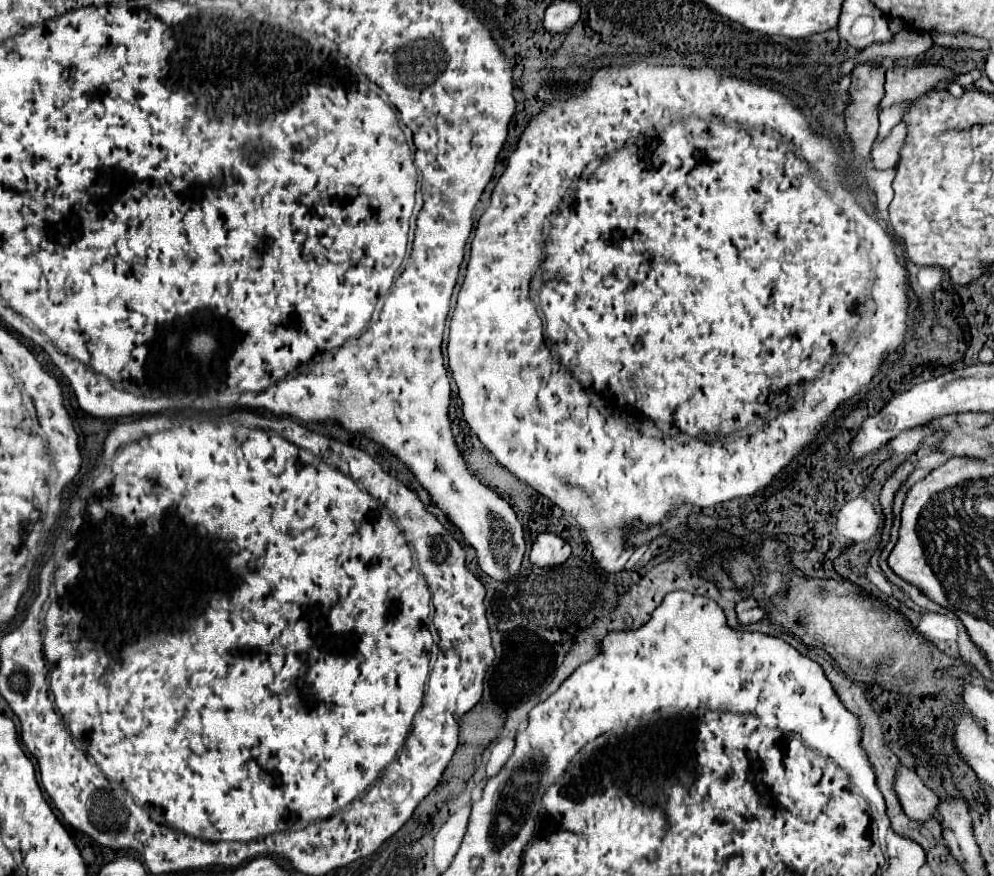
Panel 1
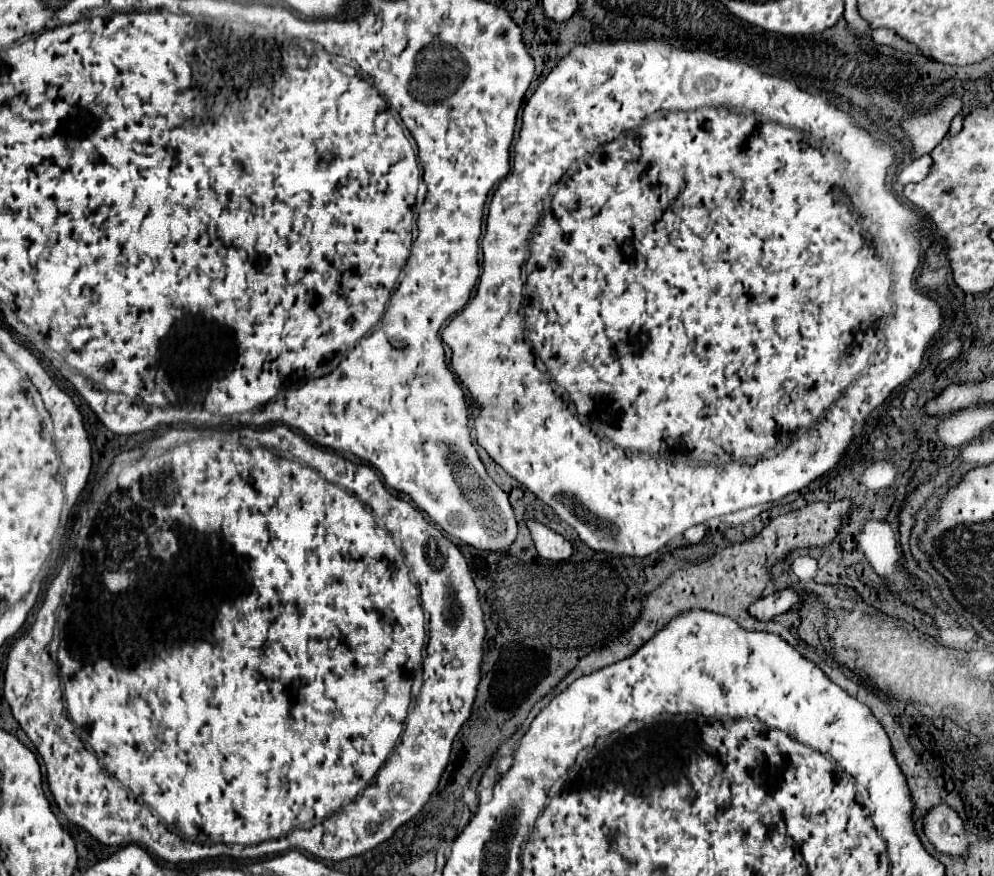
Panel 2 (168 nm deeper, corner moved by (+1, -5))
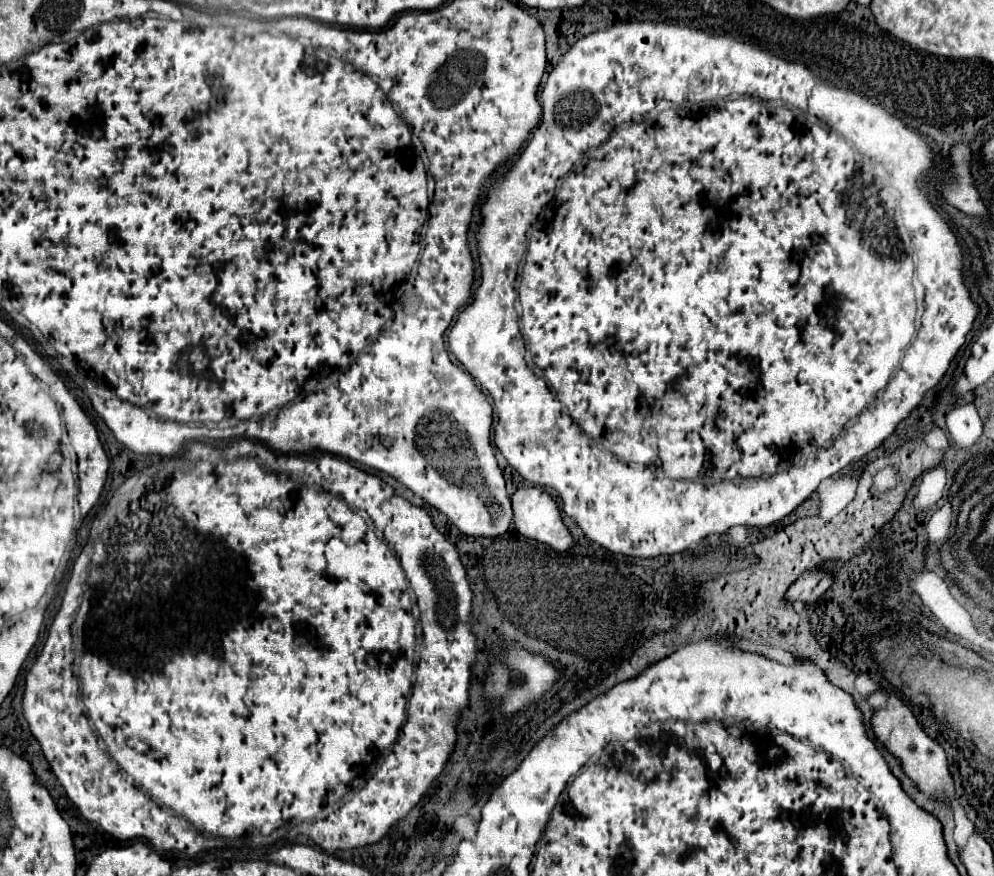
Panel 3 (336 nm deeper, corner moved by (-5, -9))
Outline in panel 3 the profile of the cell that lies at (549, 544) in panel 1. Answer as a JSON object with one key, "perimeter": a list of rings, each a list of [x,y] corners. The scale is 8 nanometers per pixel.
{"perimeter":[[[538,487],[518,489],[512,495],[514,527],[528,539],[548,545],[550,549],[564,553],[574,541],[562,523],[556,501]]]}

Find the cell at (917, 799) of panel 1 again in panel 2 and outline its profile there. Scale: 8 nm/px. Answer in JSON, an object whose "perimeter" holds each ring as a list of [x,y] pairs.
{"perimeter":[[[946,803],[934,807],[926,815],[924,831],[926,831],[926,837],[930,839],[930,843],[940,853],[946,853],[950,857],[968,855],[968,839],[964,835],[964,821]]]}

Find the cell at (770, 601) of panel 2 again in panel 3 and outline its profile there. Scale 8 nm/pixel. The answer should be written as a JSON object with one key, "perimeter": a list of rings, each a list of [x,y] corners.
{"perimeter":[[[816,569],[812,573],[804,573],[800,579],[796,579],[796,583],[792,583],[790,589],[786,591],[786,599],[788,599],[788,603],[802,601],[804,605],[812,605],[826,593],[826,589],[830,585],[832,585],[830,571]]]}

